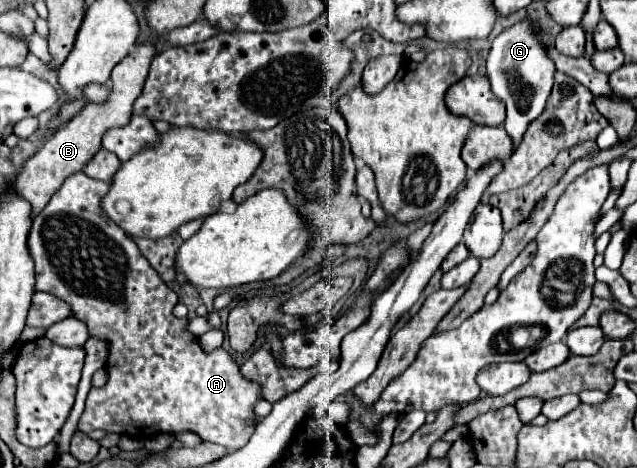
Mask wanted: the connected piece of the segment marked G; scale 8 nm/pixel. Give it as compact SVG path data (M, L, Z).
M525 17L493 39L493 47L487 57L487 77L491 81L491 91L507 105L507 119L503 127L515 145L519 145L529 121L537 119L543 113L547 97L555 83L557 69L547 53L547 41L547 29L541 27L537 19Z

